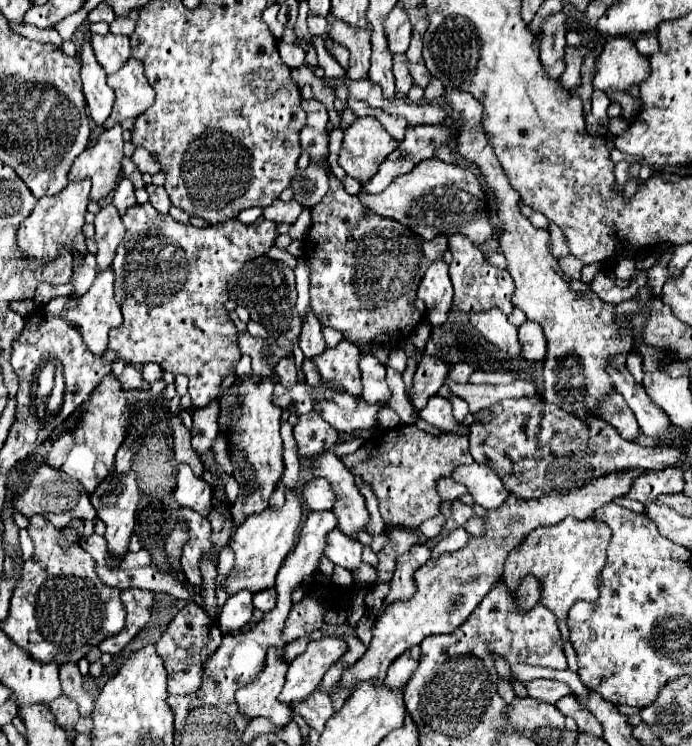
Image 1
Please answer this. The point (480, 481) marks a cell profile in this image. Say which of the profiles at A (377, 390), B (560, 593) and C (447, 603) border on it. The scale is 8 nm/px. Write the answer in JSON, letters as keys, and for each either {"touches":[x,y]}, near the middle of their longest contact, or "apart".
{"A":"apart","B":"apart","C":{"touches":[499,505]}}

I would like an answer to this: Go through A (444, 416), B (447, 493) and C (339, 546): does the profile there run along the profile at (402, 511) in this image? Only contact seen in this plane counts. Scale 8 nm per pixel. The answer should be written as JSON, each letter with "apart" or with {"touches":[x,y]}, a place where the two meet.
{"A":{"touches":[456,432]},"B":{"touches":[435,485]},"C":"apart"}

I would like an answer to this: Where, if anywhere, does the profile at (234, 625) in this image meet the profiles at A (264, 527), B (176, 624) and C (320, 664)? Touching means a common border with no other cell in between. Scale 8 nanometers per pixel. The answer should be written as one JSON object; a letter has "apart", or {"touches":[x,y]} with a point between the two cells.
{"A":{"touches":[240,591]},"B":{"touches":[218,628]},"C":"apart"}

